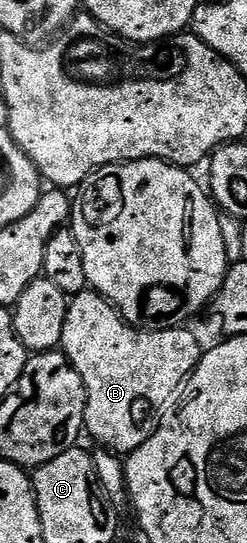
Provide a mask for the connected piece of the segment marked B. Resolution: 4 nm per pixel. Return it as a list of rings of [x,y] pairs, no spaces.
[[[92,289],[80,291],[69,299],[60,350],[68,357],[69,364],[79,373],[85,386],[84,430],[97,445],[114,453],[131,453],[156,435],[163,418],[160,411],[178,398],[185,380],[193,374],[203,354],[200,341],[185,330],[189,329],[138,329],[126,323],[117,314],[116,307]]]

